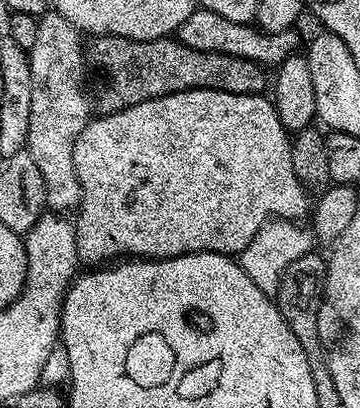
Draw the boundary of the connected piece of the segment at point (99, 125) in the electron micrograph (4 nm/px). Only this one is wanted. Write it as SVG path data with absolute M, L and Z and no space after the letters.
M192 88L186 92L176 92L160 96L147 102L139 102L118 112L106 112L90 119L89 124L75 138L73 161L75 174L81 187L81 206L79 217L75 220L78 258L82 265L101 266L118 258L144 258L147 260L166 260L176 256L186 256L192 252L214 252L224 256L236 257L259 234L267 221L274 218L301 222L310 215L311 196L297 176L291 162L291 136L279 120L276 106L268 95L227 94L223 90Z

